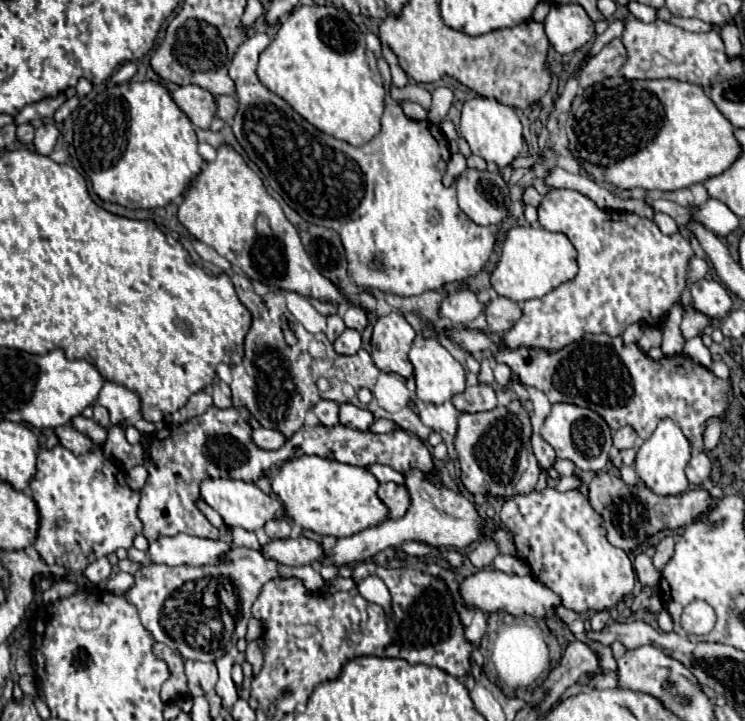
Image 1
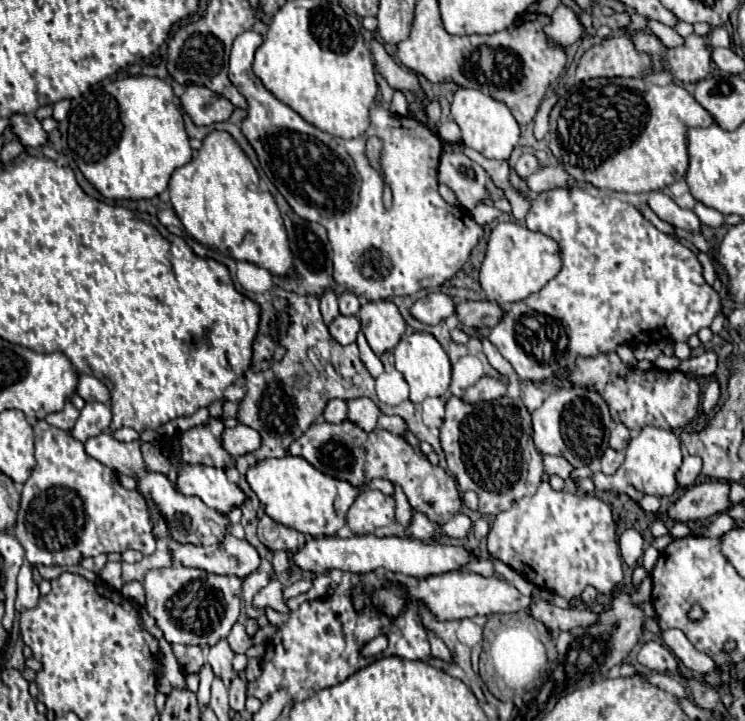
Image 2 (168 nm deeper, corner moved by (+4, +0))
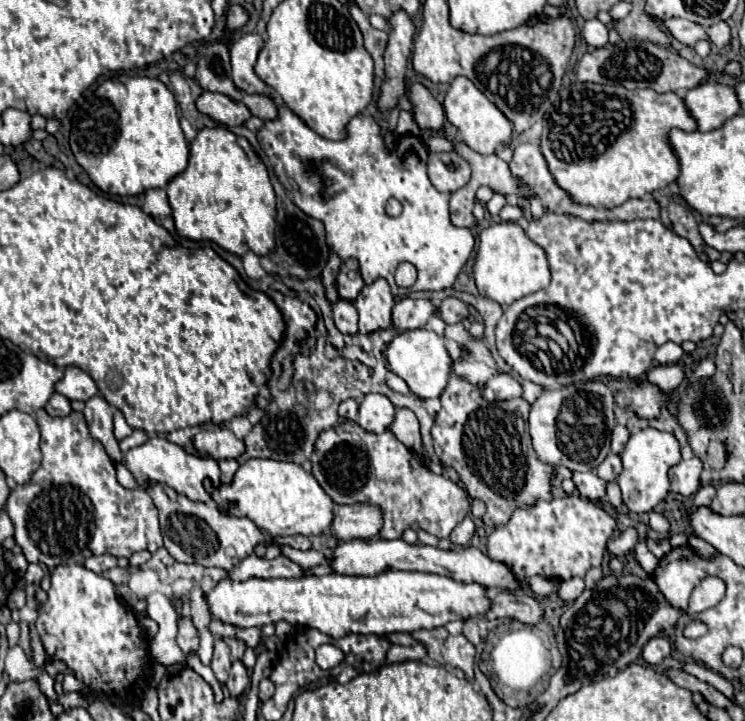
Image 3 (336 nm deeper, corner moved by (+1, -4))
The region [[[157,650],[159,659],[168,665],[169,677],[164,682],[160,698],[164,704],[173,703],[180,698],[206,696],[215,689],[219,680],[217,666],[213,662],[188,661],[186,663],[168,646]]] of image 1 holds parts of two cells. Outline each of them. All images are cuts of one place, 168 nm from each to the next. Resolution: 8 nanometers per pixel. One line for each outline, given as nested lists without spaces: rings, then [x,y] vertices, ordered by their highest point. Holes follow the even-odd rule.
[[[160,646],[159,651],[157,650],[157,656],[159,659],[164,660],[168,665],[169,677],[164,682],[160,698],[164,704],[173,703],[180,698],[190,697],[190,689],[188,688],[188,680],[185,674],[185,666],[180,656],[170,649],[168,646]]]
[[[188,661],[184,663],[188,688],[192,697],[206,696],[215,689],[219,680],[217,666],[213,662]]]

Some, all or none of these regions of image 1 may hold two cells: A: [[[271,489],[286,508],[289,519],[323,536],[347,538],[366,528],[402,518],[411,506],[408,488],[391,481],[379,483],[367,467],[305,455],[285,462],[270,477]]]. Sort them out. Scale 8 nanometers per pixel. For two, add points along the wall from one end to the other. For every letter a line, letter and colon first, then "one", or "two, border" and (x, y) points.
A: two, border (379, 483), (376, 495), (388, 508), (388, 517), (390, 519)

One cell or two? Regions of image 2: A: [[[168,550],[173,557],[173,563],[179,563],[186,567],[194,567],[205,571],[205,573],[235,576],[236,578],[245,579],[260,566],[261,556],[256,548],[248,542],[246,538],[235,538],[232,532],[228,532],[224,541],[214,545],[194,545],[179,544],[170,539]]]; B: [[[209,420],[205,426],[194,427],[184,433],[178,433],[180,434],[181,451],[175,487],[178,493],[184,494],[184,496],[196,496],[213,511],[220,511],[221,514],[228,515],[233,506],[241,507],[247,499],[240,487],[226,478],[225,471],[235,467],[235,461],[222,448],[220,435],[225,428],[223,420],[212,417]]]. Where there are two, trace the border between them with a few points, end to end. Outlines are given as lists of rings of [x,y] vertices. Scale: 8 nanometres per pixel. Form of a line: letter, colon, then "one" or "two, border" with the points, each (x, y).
A: one
B: two, border (180, 461), (204, 463), (220, 467), (224, 471)

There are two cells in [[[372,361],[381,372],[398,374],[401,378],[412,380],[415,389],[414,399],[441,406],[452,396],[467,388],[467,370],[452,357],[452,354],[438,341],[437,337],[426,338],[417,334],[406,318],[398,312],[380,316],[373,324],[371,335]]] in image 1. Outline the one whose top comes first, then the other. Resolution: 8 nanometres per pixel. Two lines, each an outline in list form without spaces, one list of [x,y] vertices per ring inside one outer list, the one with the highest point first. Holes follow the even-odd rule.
[[[390,312],[387,316],[380,316],[373,324],[373,331],[371,335],[372,361],[376,368],[381,372],[398,374],[404,379],[413,379],[413,365],[409,360],[409,349],[412,347],[413,340],[417,332],[408,324],[406,318],[401,316],[398,312]]]
[[[420,333],[417,334],[409,349],[409,360],[413,365],[414,399],[441,406],[444,402],[450,401],[452,396],[464,392],[468,386],[466,368],[452,357],[452,354],[444,348],[437,337],[426,338]]]

